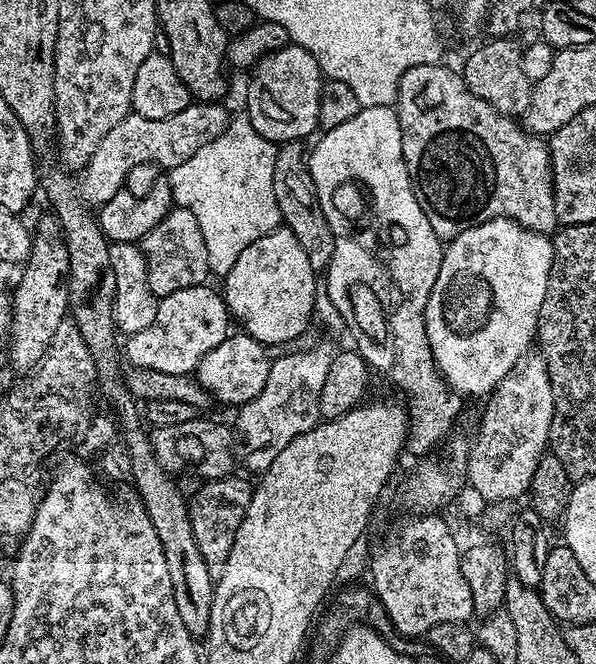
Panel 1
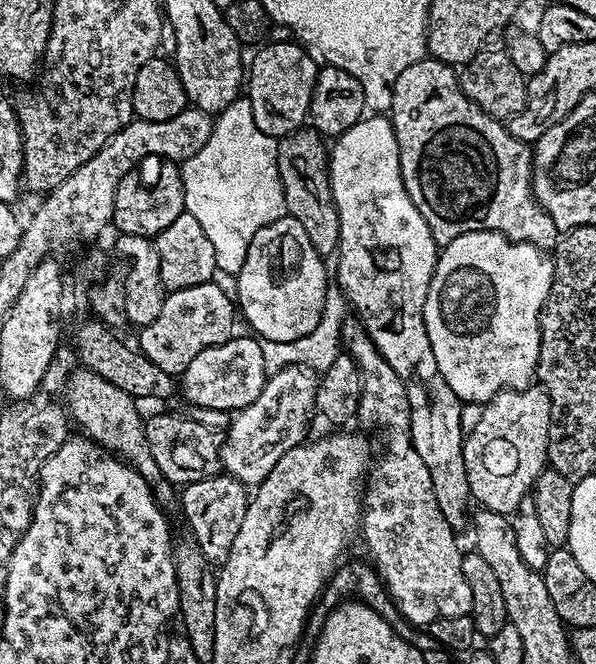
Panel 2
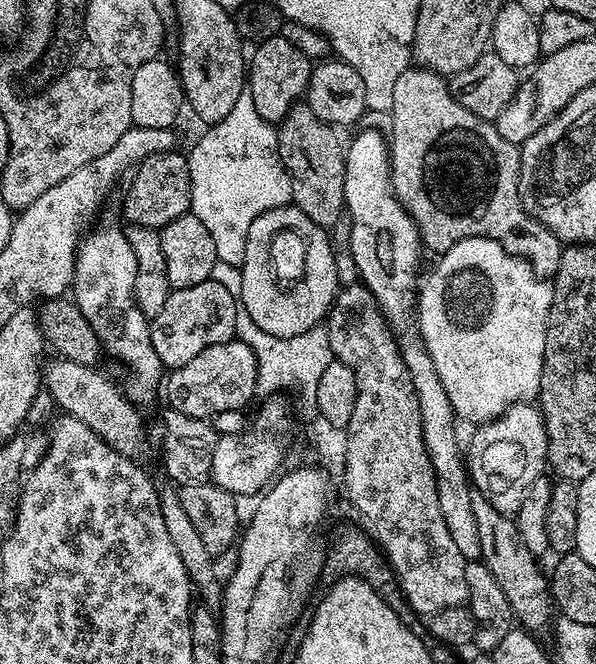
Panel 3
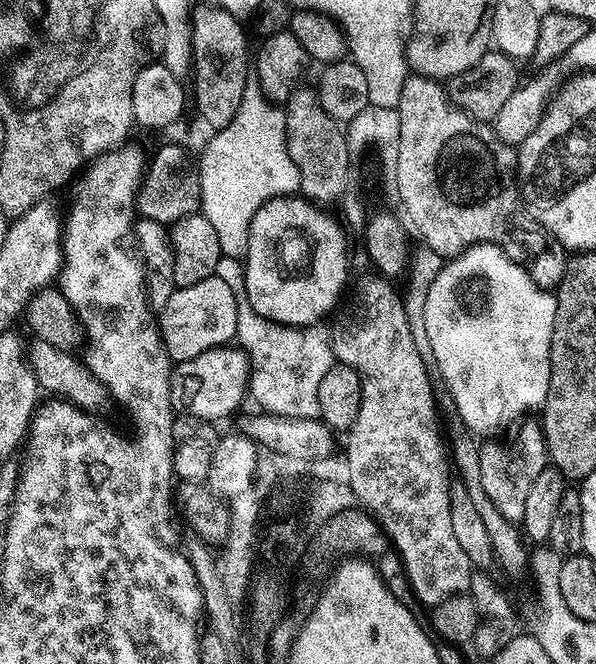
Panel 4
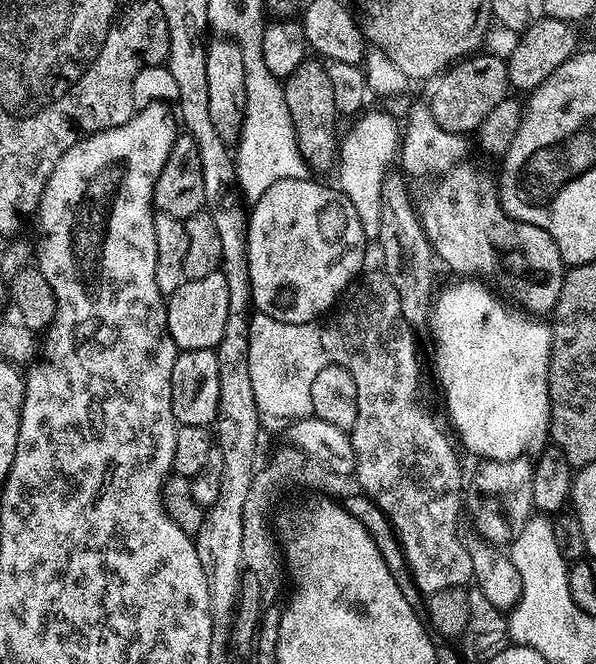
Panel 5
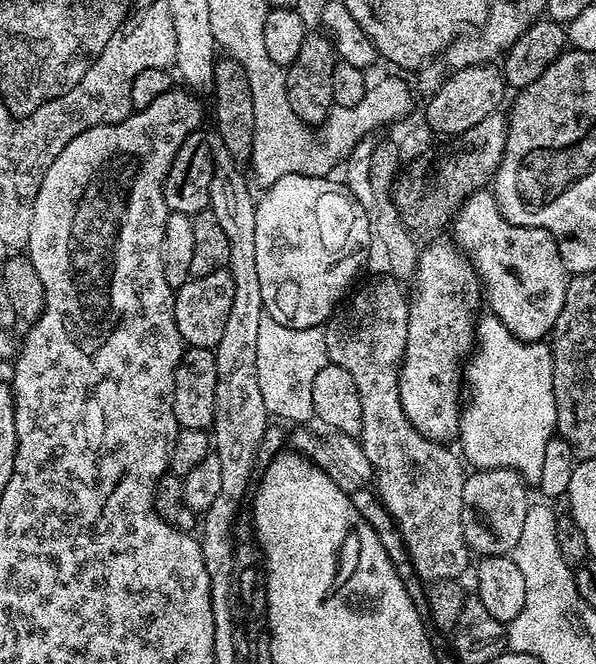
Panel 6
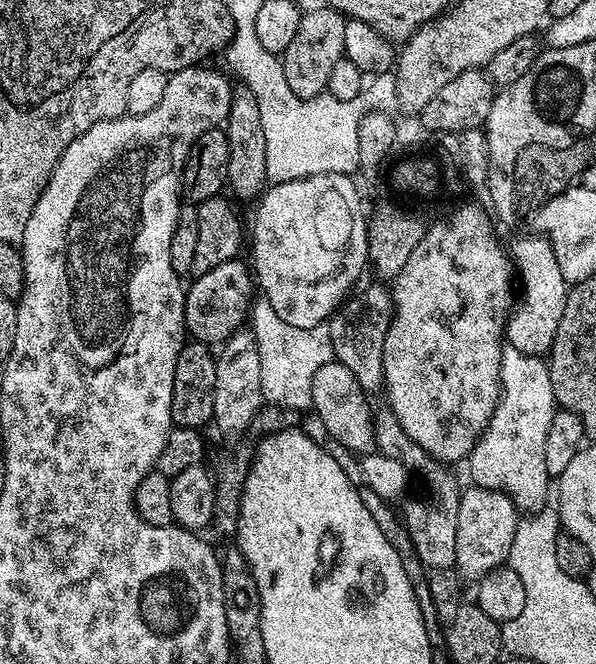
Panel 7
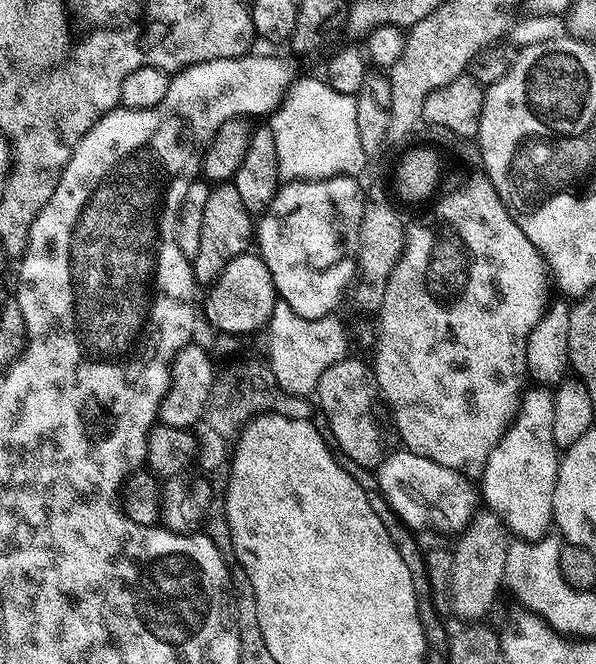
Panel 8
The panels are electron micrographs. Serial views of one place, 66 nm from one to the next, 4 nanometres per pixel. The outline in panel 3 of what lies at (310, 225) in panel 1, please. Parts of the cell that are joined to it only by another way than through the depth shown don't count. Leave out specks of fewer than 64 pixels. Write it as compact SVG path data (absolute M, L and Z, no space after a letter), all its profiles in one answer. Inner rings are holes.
M306 102L293 104L288 115L279 121L277 131L278 150L280 161L284 169L292 177L294 185L292 189L292 200L295 207L301 208L309 218L325 230L332 230L332 227L340 220L340 212L345 211L344 207L344 153L346 151L345 141L340 141L340 136L333 125L327 124L324 120L314 114L314 110Z

